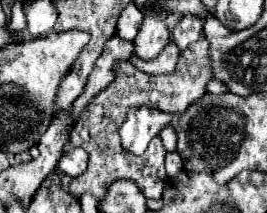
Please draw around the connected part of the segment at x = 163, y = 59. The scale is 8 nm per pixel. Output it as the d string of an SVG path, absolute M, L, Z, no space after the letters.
M168 43L156 59L144 61L144 59L132 57L132 59L128 59L128 61L130 61L136 69L140 69L140 71L144 71L144 73L170 73L170 71L174 71L174 67L176 67L178 55L180 55L178 47L174 47L174 43Z

